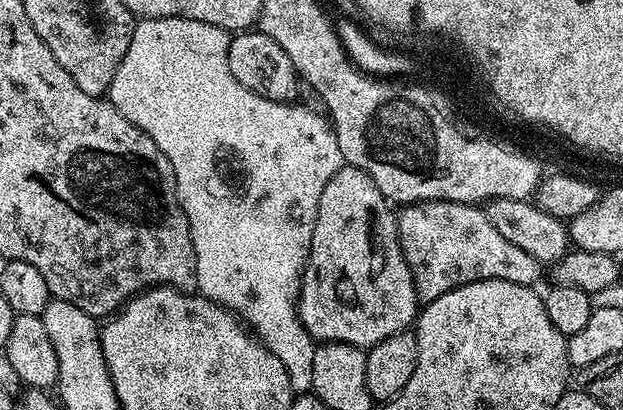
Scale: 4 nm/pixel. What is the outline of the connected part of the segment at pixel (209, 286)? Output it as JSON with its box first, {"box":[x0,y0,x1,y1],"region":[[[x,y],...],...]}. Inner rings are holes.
{"box":[106,16,344,394],"region":[[[167,16],[149,20],[141,19],[132,29],[126,58],[122,58],[114,74],[114,82],[109,86],[106,96],[128,121],[138,126],[138,130],[150,134],[158,150],[162,150],[162,154],[170,158],[170,166],[174,170],[176,179],[178,202],[186,214],[190,226],[190,238],[194,242],[196,286],[199,295],[204,296],[207,300],[213,300],[214,303],[220,304],[239,317],[251,329],[256,339],[274,353],[278,362],[286,366],[286,374],[292,383],[293,393],[308,394],[312,392],[314,382],[314,350],[317,341],[313,340],[311,334],[302,326],[300,312],[296,309],[296,301],[300,298],[300,278],[304,275],[304,264],[308,260],[308,247],[314,234],[314,222],[318,218],[318,198],[322,198],[322,190],[326,190],[326,182],[330,182],[330,178],[334,178],[336,171],[344,164],[344,155],[338,146],[336,132],[327,115],[319,111],[316,113],[312,108],[299,108],[299,103],[296,102],[277,102],[262,98],[254,94],[254,90],[246,90],[246,86],[242,86],[242,82],[238,82],[234,74],[230,74],[228,51],[231,41],[232,36],[226,30],[190,18]]]}

